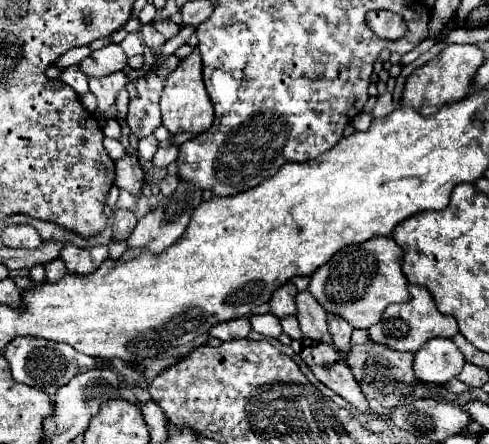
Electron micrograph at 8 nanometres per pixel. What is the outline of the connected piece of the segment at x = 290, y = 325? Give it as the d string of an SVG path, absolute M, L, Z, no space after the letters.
M296 316L282 318L282 320L280 320L280 324L282 324L282 330L284 330L284 332L286 332L290 338L294 338L294 340L296 340L296 338L300 338L300 336L302 336Z

